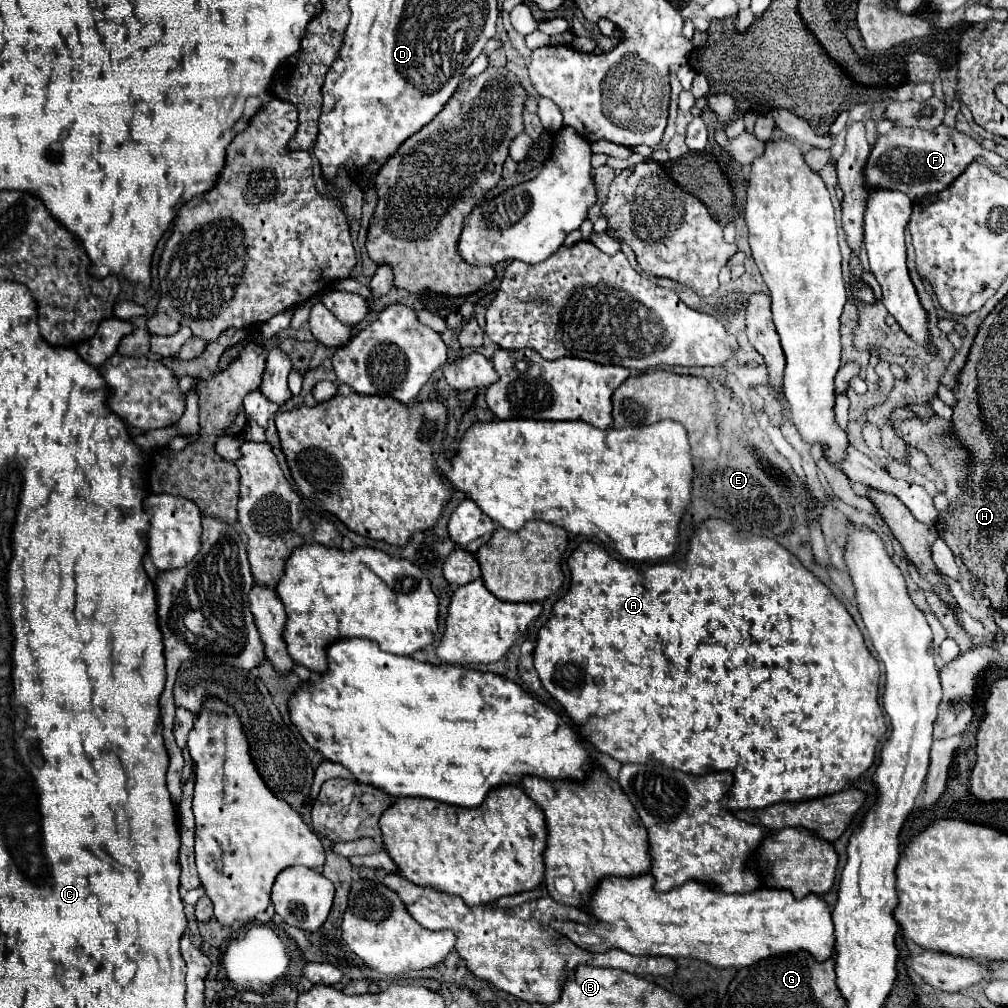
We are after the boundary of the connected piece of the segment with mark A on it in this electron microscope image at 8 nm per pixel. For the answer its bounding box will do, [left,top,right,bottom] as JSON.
[533,519,887,809]

